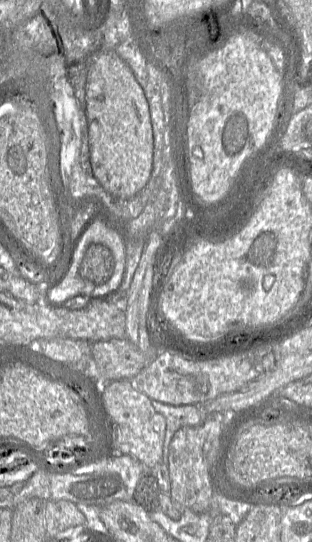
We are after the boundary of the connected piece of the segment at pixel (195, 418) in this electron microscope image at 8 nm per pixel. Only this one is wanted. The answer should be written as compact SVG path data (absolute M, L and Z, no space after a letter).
M152 400L154 408L166 419L166 432L163 444L163 461L168 461L170 443L174 434L184 426L203 424L210 413L202 405L172 405L159 400Z

